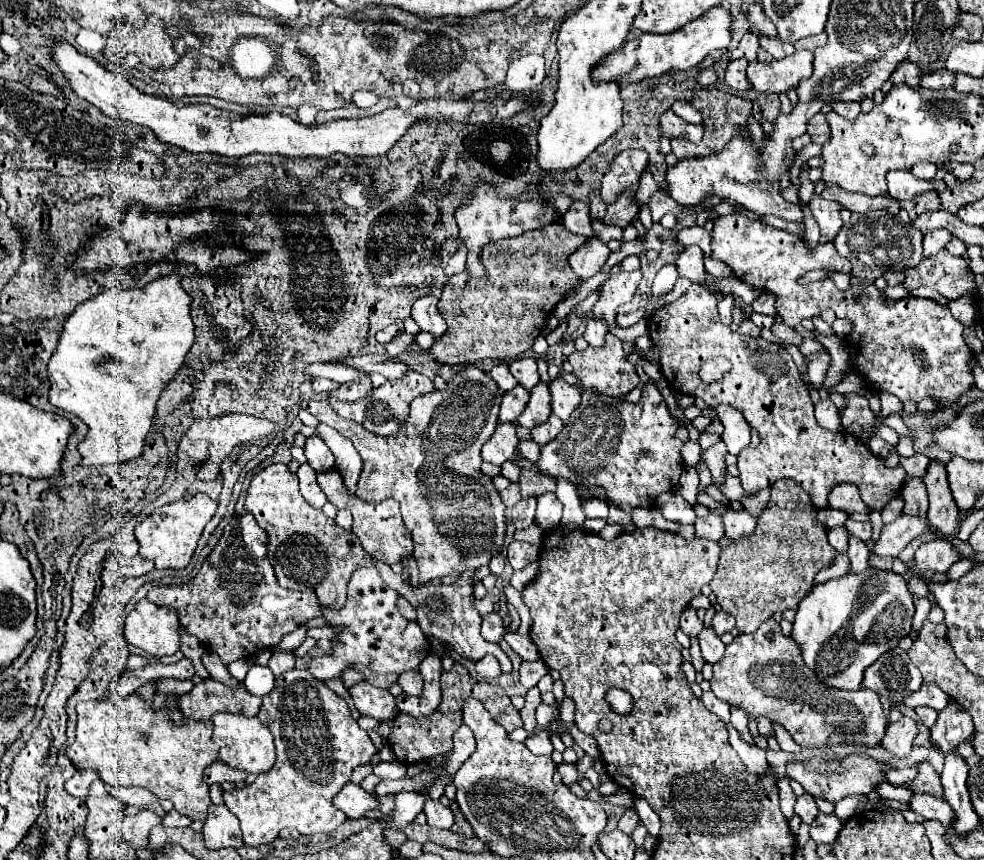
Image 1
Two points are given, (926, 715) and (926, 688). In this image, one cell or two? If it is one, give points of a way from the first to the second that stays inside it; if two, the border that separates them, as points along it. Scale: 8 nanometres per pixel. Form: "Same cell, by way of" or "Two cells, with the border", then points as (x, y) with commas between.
Two cells, with the border (915, 710), (915, 707), (929, 706), (938, 712)

